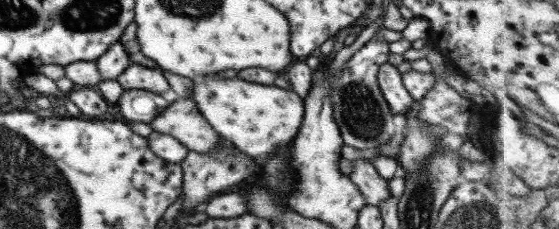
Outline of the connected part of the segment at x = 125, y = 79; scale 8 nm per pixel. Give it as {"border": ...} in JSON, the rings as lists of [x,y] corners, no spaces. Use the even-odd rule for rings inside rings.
{"border":[[[130,66],[126,69],[126,72],[122,72],[118,76],[118,82],[122,84],[124,90],[150,90],[154,94],[162,94],[166,90],[170,90],[166,78],[162,76],[160,70],[148,70],[148,68],[142,68],[142,66]]]}

